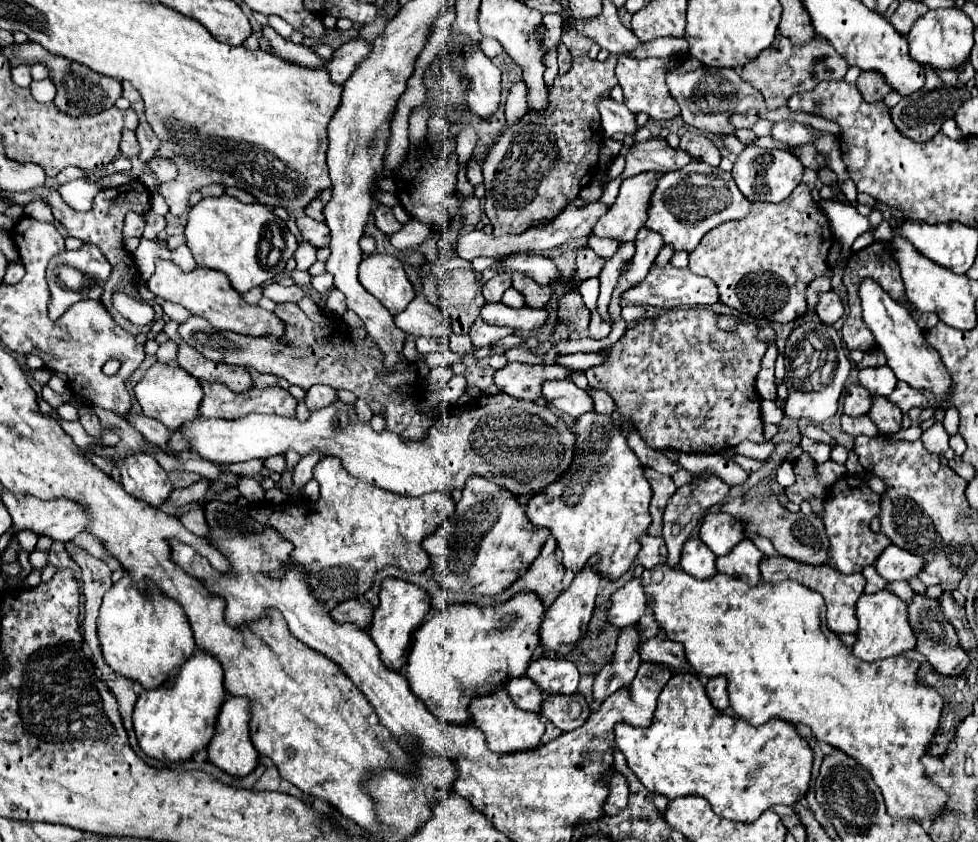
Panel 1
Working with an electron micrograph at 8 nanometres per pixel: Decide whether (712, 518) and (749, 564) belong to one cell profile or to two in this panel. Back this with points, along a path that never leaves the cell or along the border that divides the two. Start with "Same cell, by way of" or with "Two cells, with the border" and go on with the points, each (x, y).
Two cells, with the border (718, 558), (724, 557), (725, 555), (732, 553), (732, 550), (736, 548), (738, 544), (741, 544), (741, 541), (744, 541), (747, 537)

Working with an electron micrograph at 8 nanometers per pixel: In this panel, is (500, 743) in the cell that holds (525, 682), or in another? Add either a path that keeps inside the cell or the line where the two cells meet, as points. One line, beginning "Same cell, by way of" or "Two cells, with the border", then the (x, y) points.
Two cells, with the border (504, 686), (506, 692), (509, 694), (509, 697), (511, 697), (513, 703), (515, 703), (517, 707), (520, 707), (521, 709), (533, 713), (541, 714)

